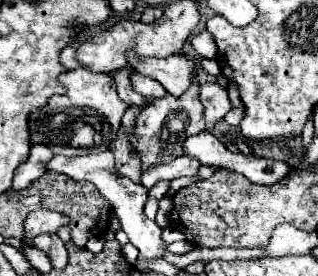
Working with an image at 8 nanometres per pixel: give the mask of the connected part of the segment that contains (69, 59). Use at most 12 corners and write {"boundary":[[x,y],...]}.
{"boundary":[[66,46],[60,54],[64,70],[74,70],[82,64],[74,56],[74,48]]}

